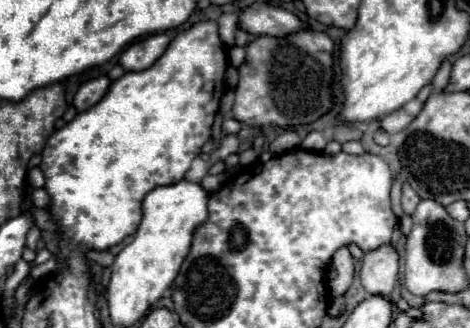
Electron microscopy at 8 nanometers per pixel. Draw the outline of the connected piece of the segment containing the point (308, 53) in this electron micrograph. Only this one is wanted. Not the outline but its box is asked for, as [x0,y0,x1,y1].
[231,28,333,128]

